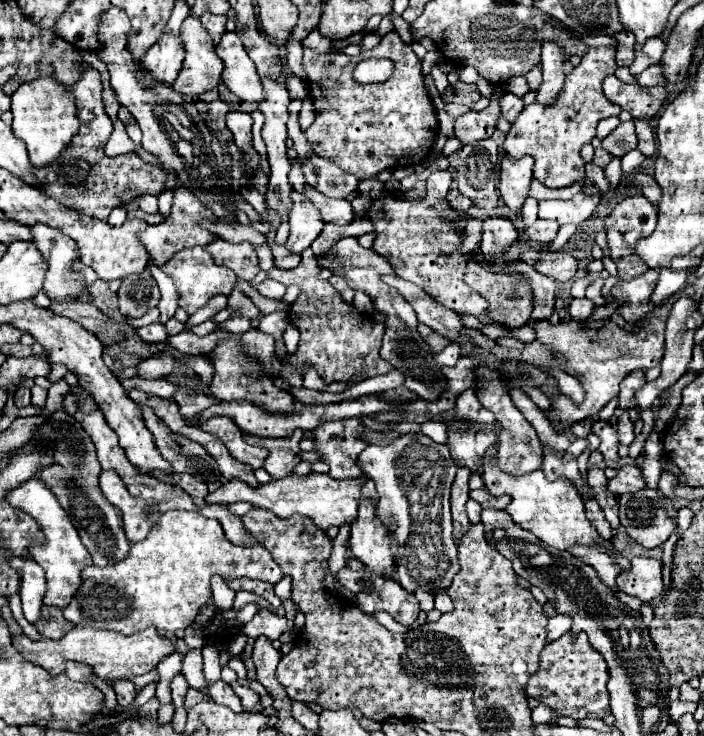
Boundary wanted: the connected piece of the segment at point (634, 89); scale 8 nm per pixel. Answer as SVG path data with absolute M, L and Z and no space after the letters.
M606 76L604 80L604 96L612 104L618 104L622 110L630 112L634 120L654 118L660 112L666 94L664 86L642 88L640 84L624 84L616 76Z

